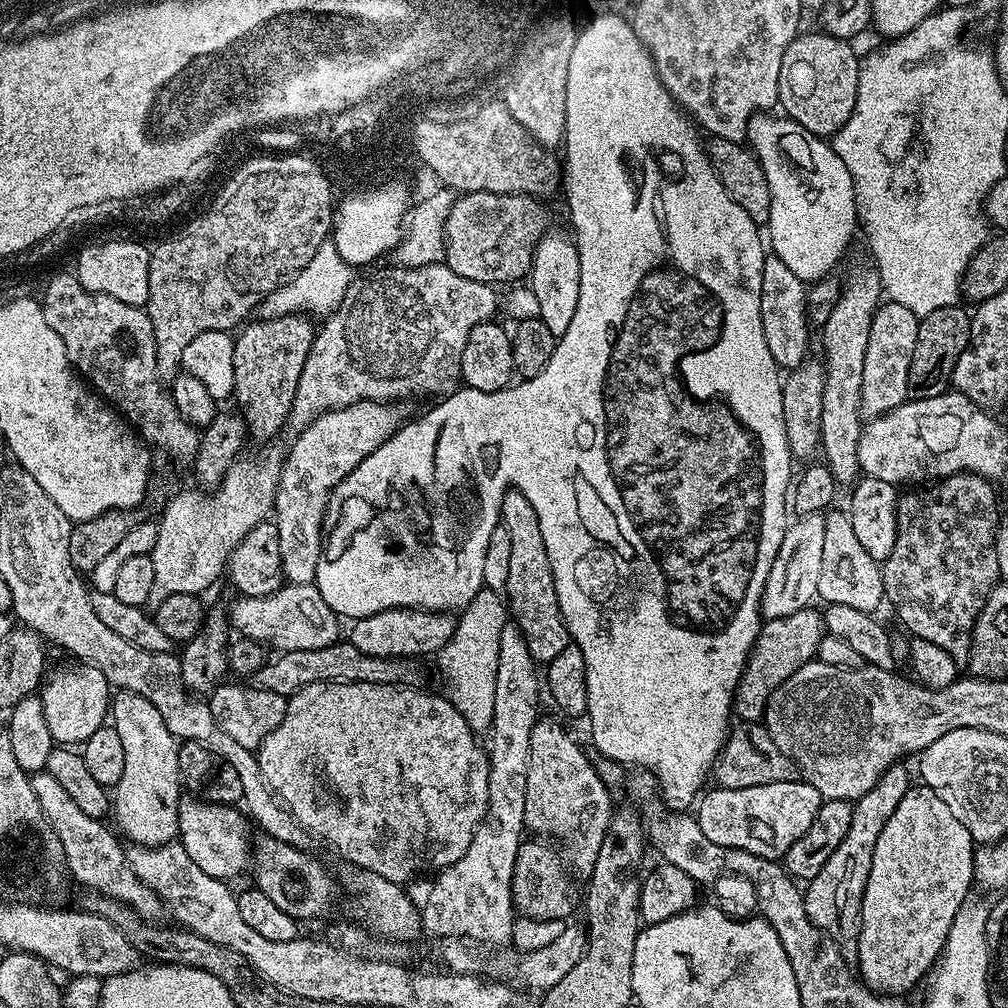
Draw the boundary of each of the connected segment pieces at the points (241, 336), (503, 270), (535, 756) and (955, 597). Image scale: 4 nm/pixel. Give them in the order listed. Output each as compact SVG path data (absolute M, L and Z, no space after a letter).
M303 314L291 316L270 316L256 318L245 323L234 336L234 390L232 396L240 403L239 411L247 424L247 435L272 436L284 420L289 419L294 402L294 394L298 390L298 378L302 378L302 366L306 366L306 358L310 354L310 346L314 342L317 329L312 328L313 321Z
M465 192L457 195L444 223L442 260L448 265L448 271L462 274L462 278L470 278L474 282L493 286L523 281L520 279L523 276L525 279L532 271L532 255L536 252L538 242L549 231L548 212L540 204L543 203L532 195L486 192Z
M537 720L530 738L524 827L529 833L555 841L573 873L591 873L598 862L598 852L602 850L614 811L611 794L596 772L595 763L588 761L571 734L556 720Z
M955 472L927 486L917 487L896 501L896 541L894 550L882 561L884 595L896 607L896 616L915 639L942 646L958 666L965 665L972 645L972 631L978 614L995 584L1001 583L995 553L996 492L983 476Z

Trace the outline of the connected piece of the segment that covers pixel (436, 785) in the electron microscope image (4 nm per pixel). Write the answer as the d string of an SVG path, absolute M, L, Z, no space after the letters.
M311 684L298 690L288 700L288 709L282 722L255 749L254 761L263 783L278 797L280 803L293 816L295 823L304 831L325 840L349 865L365 868L390 882L404 886L407 880L423 874L427 868L446 869L458 862L474 838L475 831L483 822L487 812L488 795L490 794L489 753L478 741L477 733L462 718L462 714L452 705L451 700L443 695L431 696L428 692L419 692L416 686L399 684Z

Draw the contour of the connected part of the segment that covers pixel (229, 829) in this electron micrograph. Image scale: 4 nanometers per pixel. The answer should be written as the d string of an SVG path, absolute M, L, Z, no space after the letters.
M203 798L181 799L176 811L178 814L176 831L179 844L186 850L186 854L190 854L191 860L200 869L206 870L206 874L225 882L232 882L235 876L242 875L247 868L249 871L252 860L250 841L254 836L254 828L246 819L244 812L242 814L236 811L240 810L232 806L210 804Z

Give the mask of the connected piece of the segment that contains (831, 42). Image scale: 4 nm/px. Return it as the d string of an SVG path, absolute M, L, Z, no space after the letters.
M817 30L809 36L797 35L796 39L790 42L790 46L786 46L786 54L782 54L782 70L778 74L778 90L776 91L779 107L785 108L783 111L789 119L800 123L806 131L818 137L835 136L840 127L850 118L856 105L861 57L856 56L852 46L849 41L839 40Z

